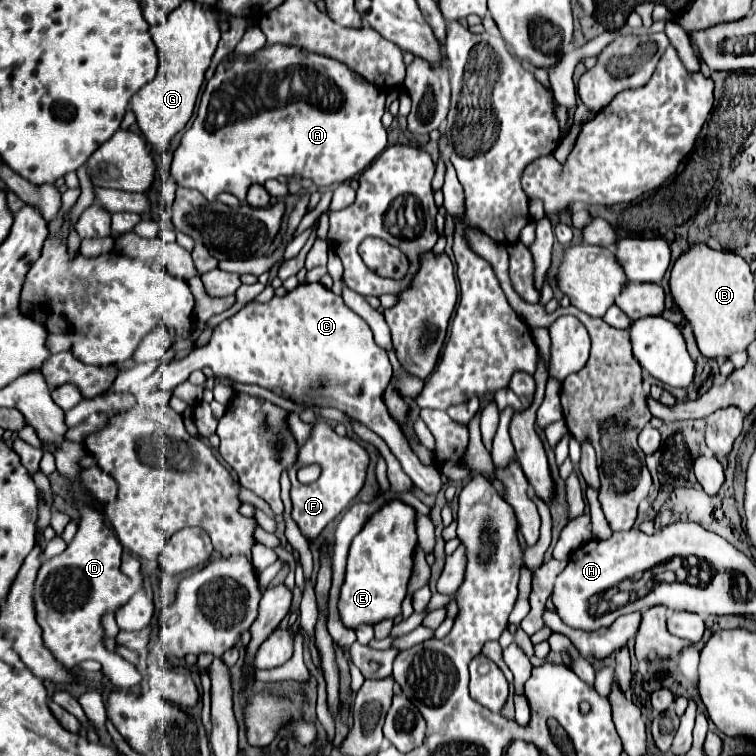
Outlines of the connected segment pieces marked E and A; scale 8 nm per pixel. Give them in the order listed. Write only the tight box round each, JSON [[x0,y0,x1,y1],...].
[[339,501,415,629],[171,43,387,201]]

